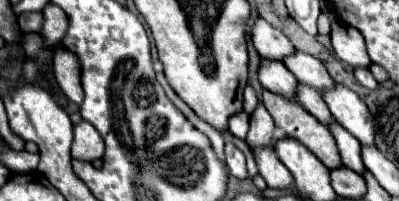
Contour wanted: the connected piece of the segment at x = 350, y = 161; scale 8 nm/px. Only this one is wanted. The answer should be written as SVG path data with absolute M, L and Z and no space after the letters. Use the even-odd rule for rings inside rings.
M332 121L328 125L328 129L330 129L330 133L332 133L334 141L336 141L336 147L338 147L342 163L346 167L350 167L350 169L356 169L356 173L362 175L366 171L366 167L364 167L362 157L360 157L360 141L336 121Z

